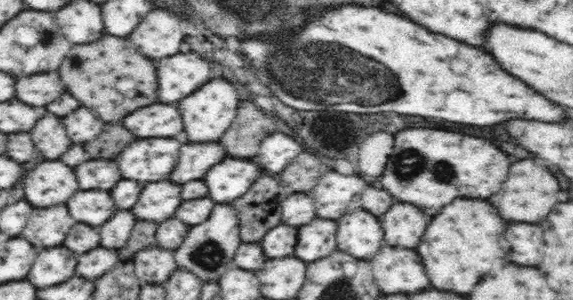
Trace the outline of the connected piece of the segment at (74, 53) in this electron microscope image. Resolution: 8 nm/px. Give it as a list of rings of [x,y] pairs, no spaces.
[[[106,35],[90,45],[74,45],[58,71],[68,93],[104,121],[120,121],[140,107],[158,103],[154,63],[122,37]]]

